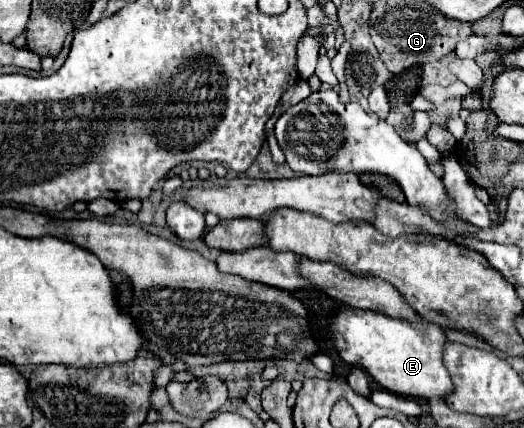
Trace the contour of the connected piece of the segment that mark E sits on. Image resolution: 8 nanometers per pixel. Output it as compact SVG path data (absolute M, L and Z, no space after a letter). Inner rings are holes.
M344 305L330 321L330 335L340 357L348 365L368 371L376 383L396 395L428 399L452 393L452 381L440 361L446 335L434 323L428 323L422 329L380 311L360 311Z

